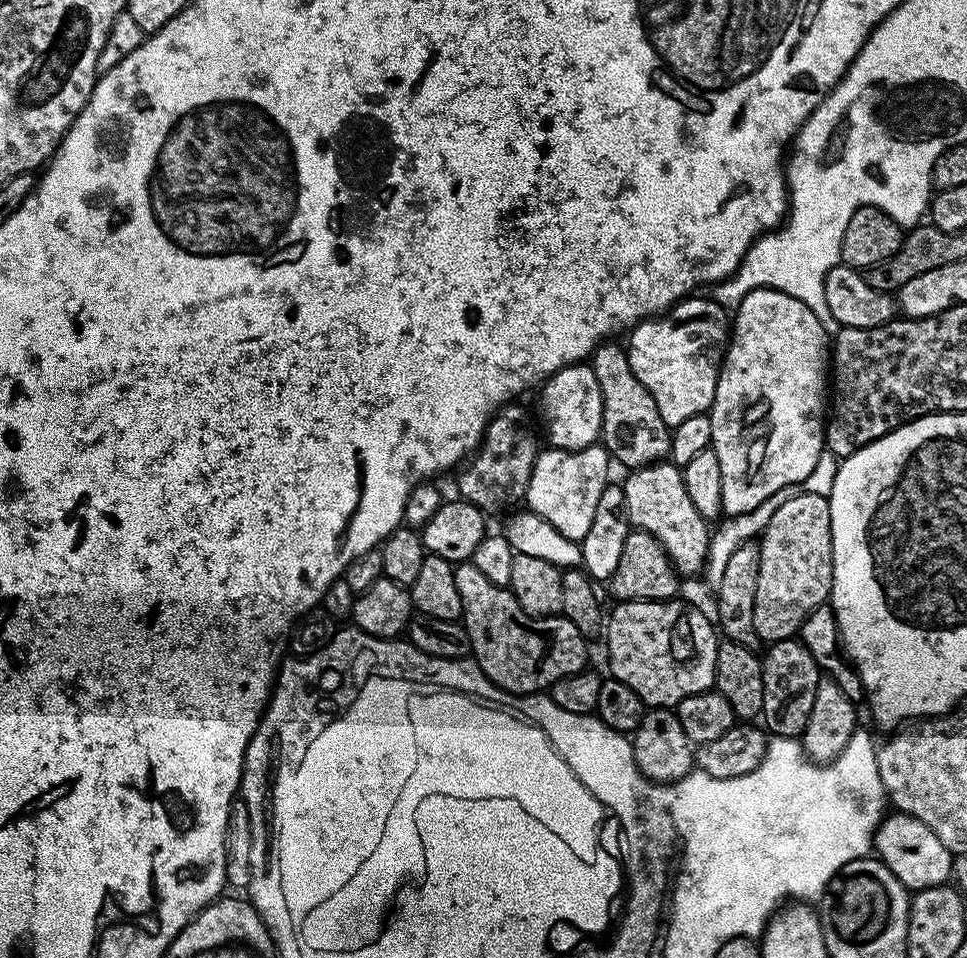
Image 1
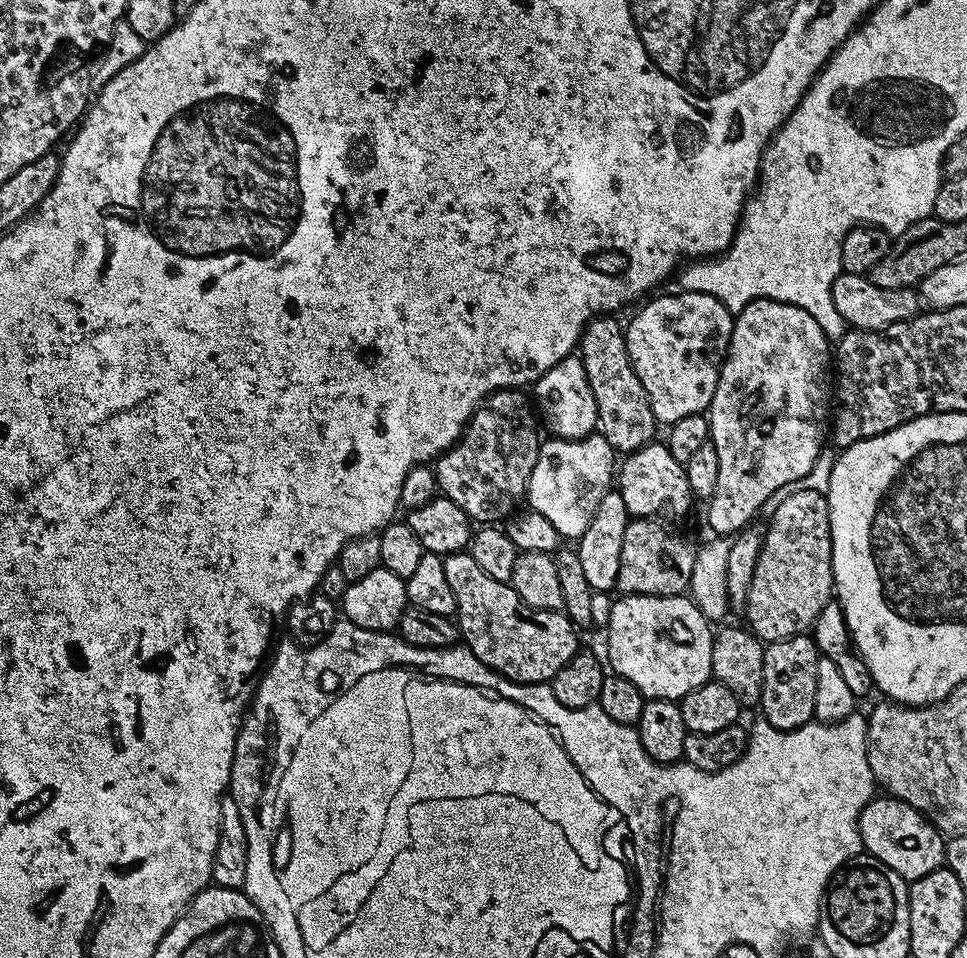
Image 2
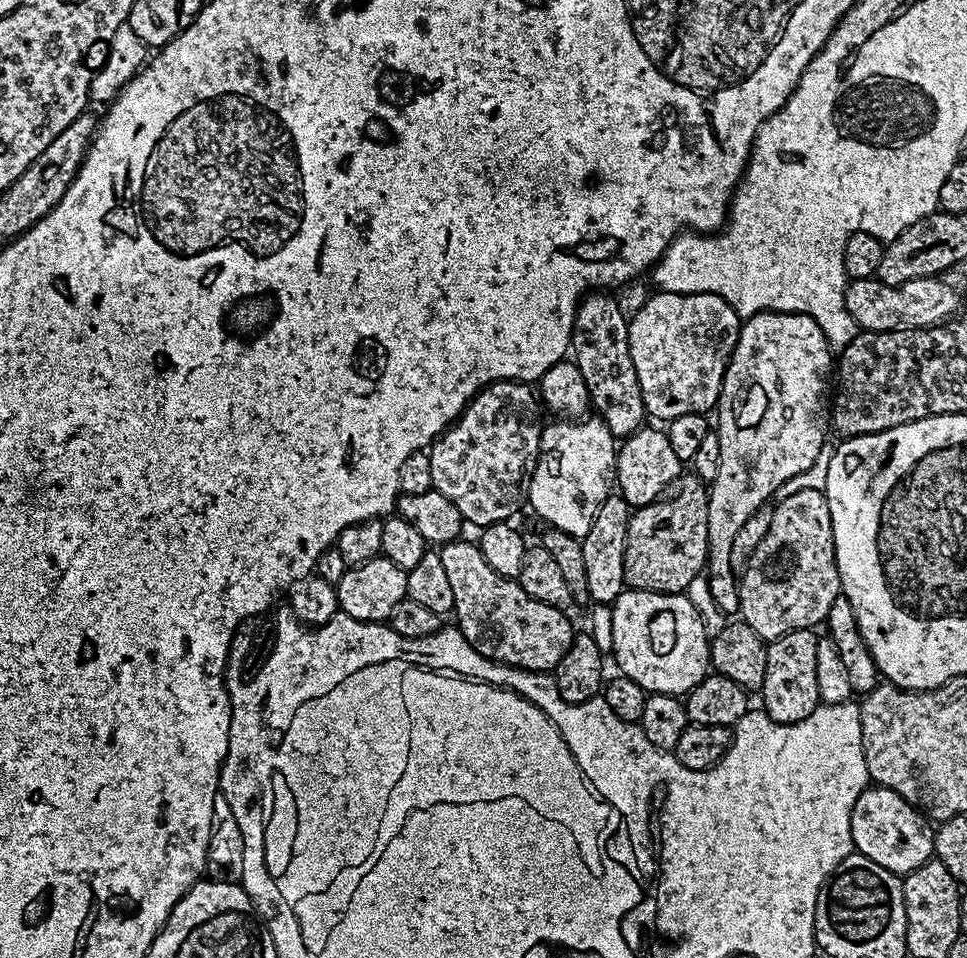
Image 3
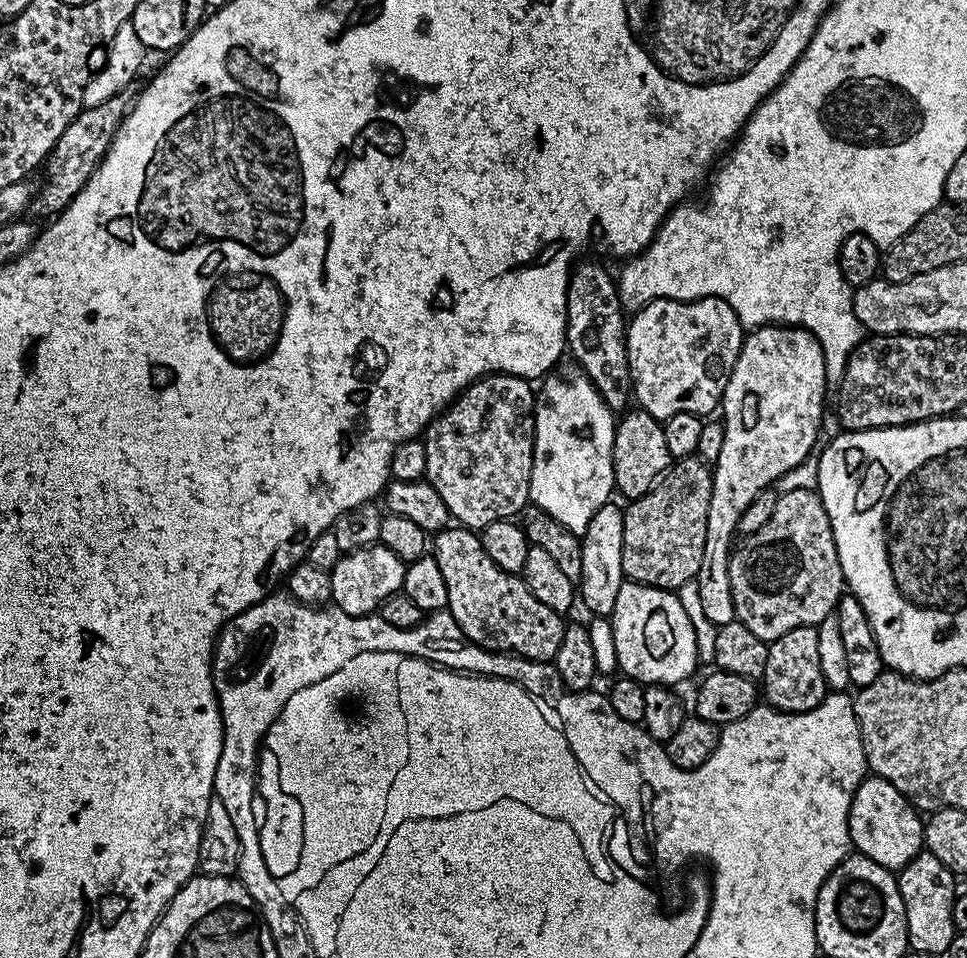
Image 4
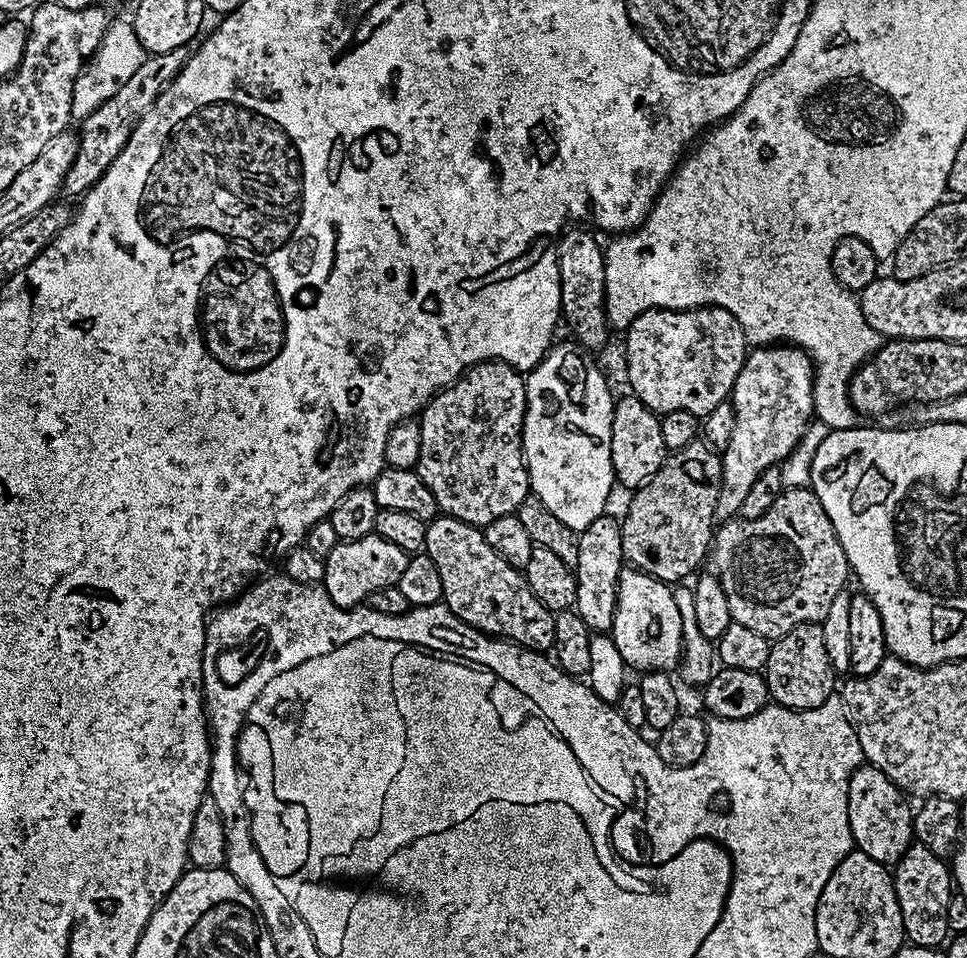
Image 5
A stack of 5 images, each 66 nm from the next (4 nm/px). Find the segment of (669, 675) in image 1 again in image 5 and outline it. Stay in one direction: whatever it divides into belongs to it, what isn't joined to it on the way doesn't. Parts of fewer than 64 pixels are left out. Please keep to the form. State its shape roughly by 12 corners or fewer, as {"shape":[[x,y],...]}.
{"shape":[[631,566],[610,633],[629,669],[680,663],[673,589]]}

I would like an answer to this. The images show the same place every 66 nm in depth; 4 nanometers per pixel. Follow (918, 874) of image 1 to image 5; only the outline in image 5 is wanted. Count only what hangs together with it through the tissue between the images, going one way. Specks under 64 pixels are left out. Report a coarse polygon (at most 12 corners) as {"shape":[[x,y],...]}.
{"shape":[[882,770],[848,787],[852,843],[885,866],[914,843],[913,809]]}

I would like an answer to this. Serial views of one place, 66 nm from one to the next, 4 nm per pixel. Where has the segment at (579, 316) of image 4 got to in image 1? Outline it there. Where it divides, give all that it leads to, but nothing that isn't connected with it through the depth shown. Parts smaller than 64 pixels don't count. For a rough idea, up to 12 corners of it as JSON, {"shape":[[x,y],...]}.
{"shape":[[627,351],[590,357],[602,444],[625,469],[663,461],[672,441]]}

